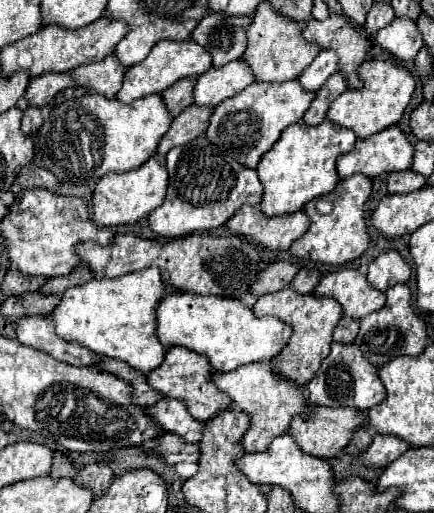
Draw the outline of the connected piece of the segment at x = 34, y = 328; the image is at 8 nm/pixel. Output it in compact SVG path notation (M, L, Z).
M24 316L16 320L16 338L22 344L48 352L56 360L70 362L74 366L96 366L102 360L96 352L90 352L80 344L62 340L54 332L54 324L50 324L50 320L46 320L44 316Z

